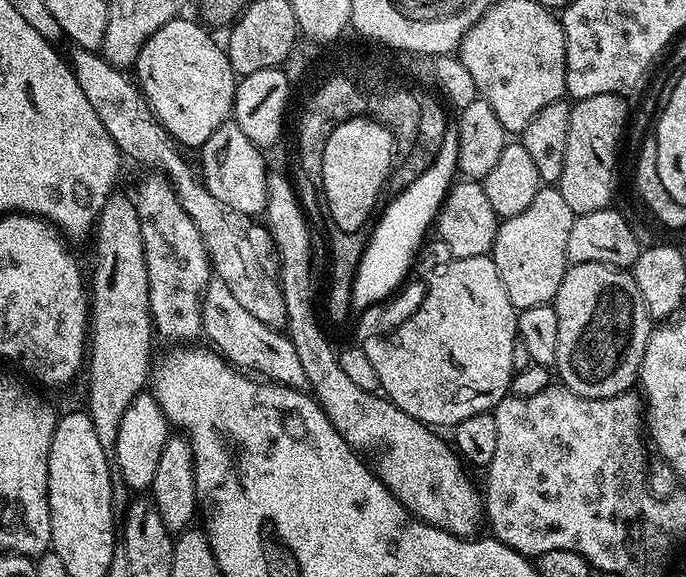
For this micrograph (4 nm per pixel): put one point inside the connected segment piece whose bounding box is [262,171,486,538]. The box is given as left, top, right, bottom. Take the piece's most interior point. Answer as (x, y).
(426, 474)

